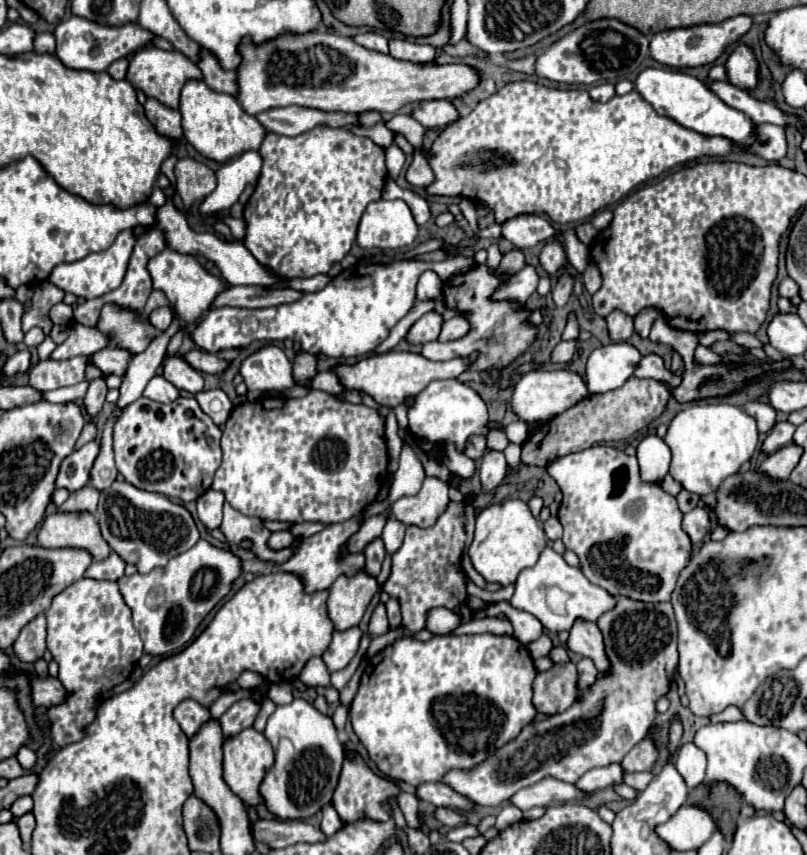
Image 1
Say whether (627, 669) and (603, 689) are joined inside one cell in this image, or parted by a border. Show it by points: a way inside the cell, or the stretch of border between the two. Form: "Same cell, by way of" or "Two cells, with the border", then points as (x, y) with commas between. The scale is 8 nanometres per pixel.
Same cell, by way of (615, 681)

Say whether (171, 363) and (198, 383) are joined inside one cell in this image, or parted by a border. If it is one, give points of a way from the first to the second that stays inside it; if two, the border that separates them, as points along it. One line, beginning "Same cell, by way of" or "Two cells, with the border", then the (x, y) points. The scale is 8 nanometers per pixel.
Same cell, by way of (190, 385)

